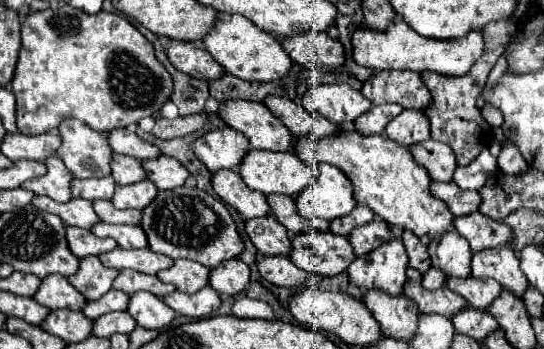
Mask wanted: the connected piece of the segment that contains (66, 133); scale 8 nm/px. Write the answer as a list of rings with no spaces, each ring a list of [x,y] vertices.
[[[66,118],[64,122],[60,122],[58,132],[62,138],[62,144],[58,148],[58,156],[66,164],[66,168],[72,172],[74,178],[100,178],[100,176],[110,174],[108,162],[112,158],[112,150],[108,146],[108,140],[104,134],[84,126],[84,122],[78,122],[76,118]]]

